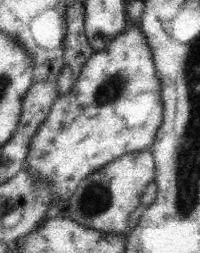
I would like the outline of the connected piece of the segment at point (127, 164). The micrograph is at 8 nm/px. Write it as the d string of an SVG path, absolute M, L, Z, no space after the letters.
M137 151L120 156L113 163L91 173L70 196L66 217L103 233L126 233L131 212L140 205L140 198L149 183L154 182L155 159L152 152Z

